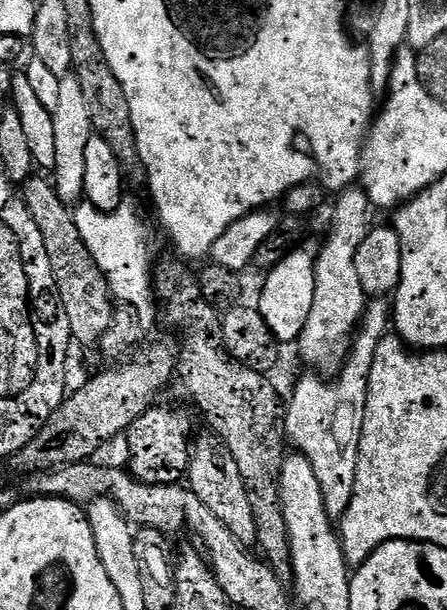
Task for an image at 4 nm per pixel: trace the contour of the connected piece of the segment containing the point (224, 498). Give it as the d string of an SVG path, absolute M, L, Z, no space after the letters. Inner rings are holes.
M217 436L210 438L199 437L193 443L190 456L190 473L188 475L188 488L200 501L240 540L240 544L247 548L258 546L258 533L256 532L256 516L252 512L252 504L248 504L248 492L244 492L244 476L240 476L240 468L236 460L232 460L232 452Z

